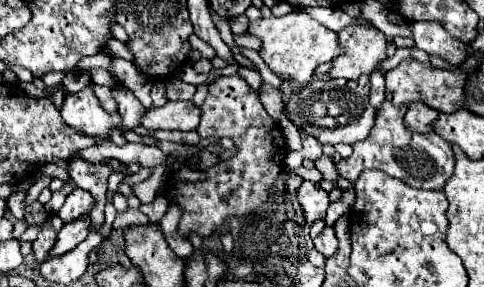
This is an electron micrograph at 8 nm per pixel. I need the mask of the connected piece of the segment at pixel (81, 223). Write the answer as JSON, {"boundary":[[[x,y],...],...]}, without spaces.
{"boundary":[[[86,215],[86,217],[78,219],[78,221],[74,221],[74,223],[64,225],[60,229],[60,233],[58,233],[56,243],[54,243],[54,251],[50,251],[48,257],[60,257],[60,255],[72,251],[78,243],[82,243],[86,239],[86,235],[88,235],[88,223],[90,223],[90,217]]]}

